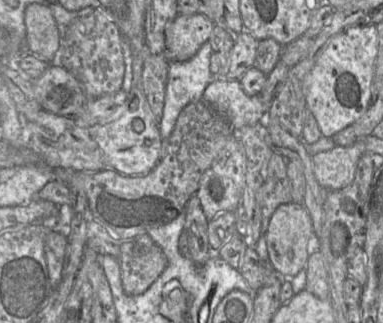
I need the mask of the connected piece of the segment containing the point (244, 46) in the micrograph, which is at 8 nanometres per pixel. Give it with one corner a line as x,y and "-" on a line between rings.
244,30
235,36
228,60
228,70
223,79
239,80
254,65
258,40

